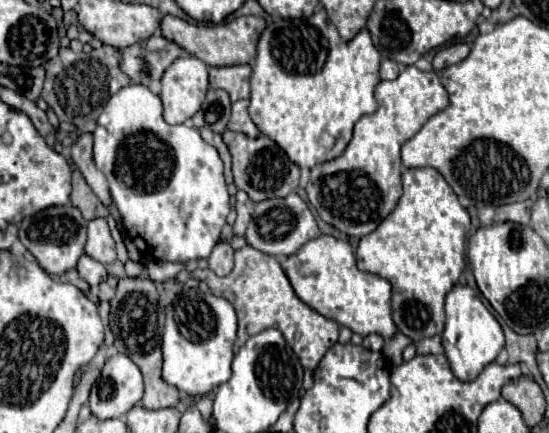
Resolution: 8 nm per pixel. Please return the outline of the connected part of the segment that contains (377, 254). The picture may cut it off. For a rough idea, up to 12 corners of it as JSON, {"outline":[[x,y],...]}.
{"outline":[[435,168],[403,170],[395,210],[357,246],[393,320],[443,332],[467,210]]}

